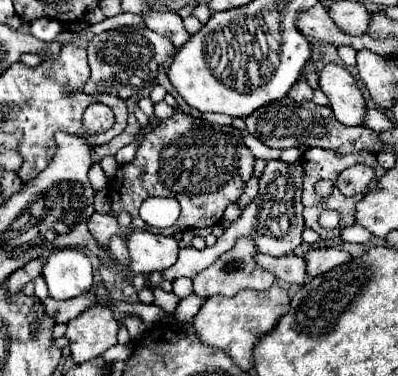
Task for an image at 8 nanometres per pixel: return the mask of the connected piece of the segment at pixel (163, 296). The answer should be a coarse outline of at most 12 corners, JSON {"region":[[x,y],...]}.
{"region":[[146,287],[154,293],[154,303],[166,313],[172,313],[178,303],[174,303],[174,293],[152,287]]}

